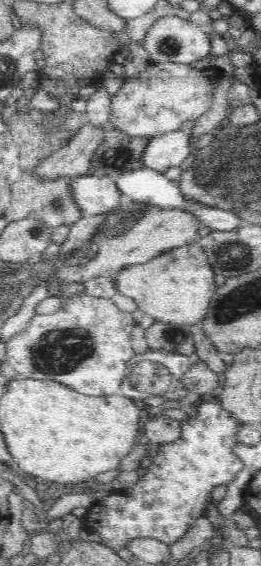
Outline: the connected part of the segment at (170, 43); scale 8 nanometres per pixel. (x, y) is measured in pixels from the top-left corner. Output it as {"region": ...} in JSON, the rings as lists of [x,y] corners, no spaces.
{"region":[[[165,16],[148,29],[141,48],[149,54],[152,63],[176,62],[193,65],[210,54],[207,30],[189,19]]]}

